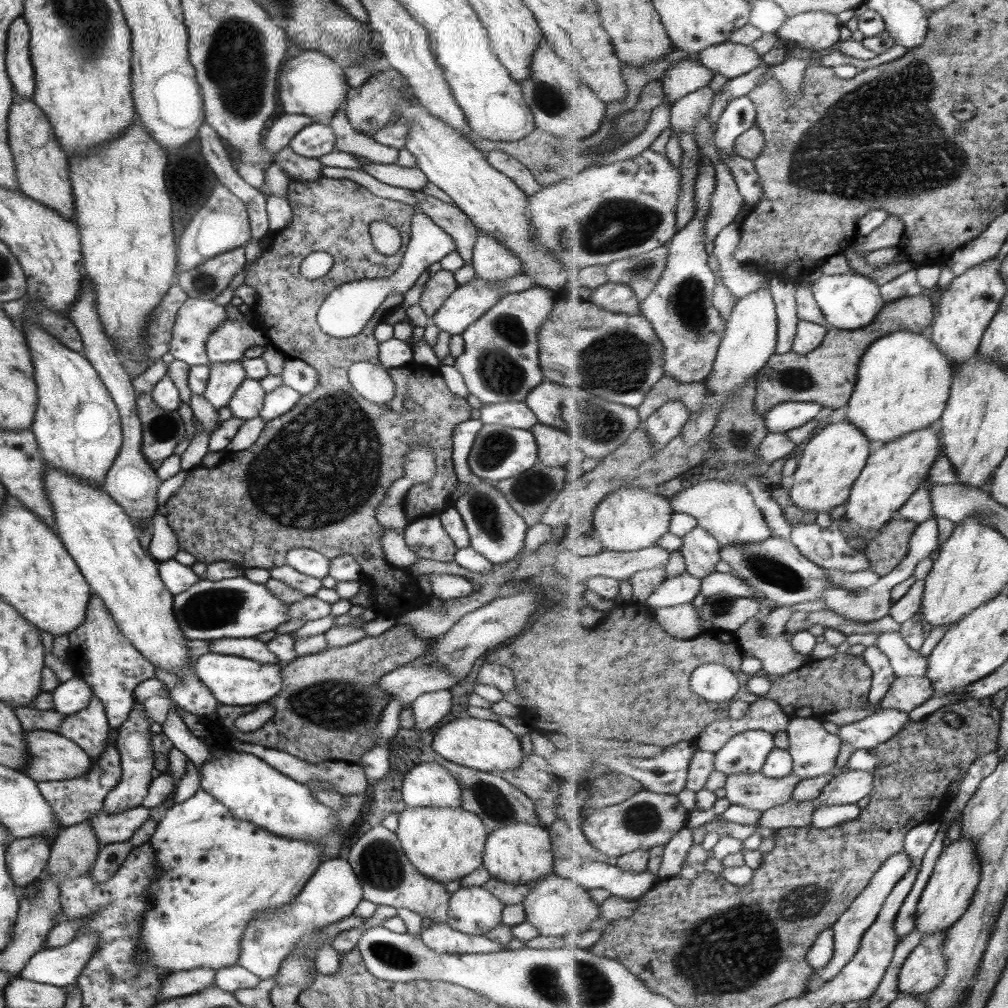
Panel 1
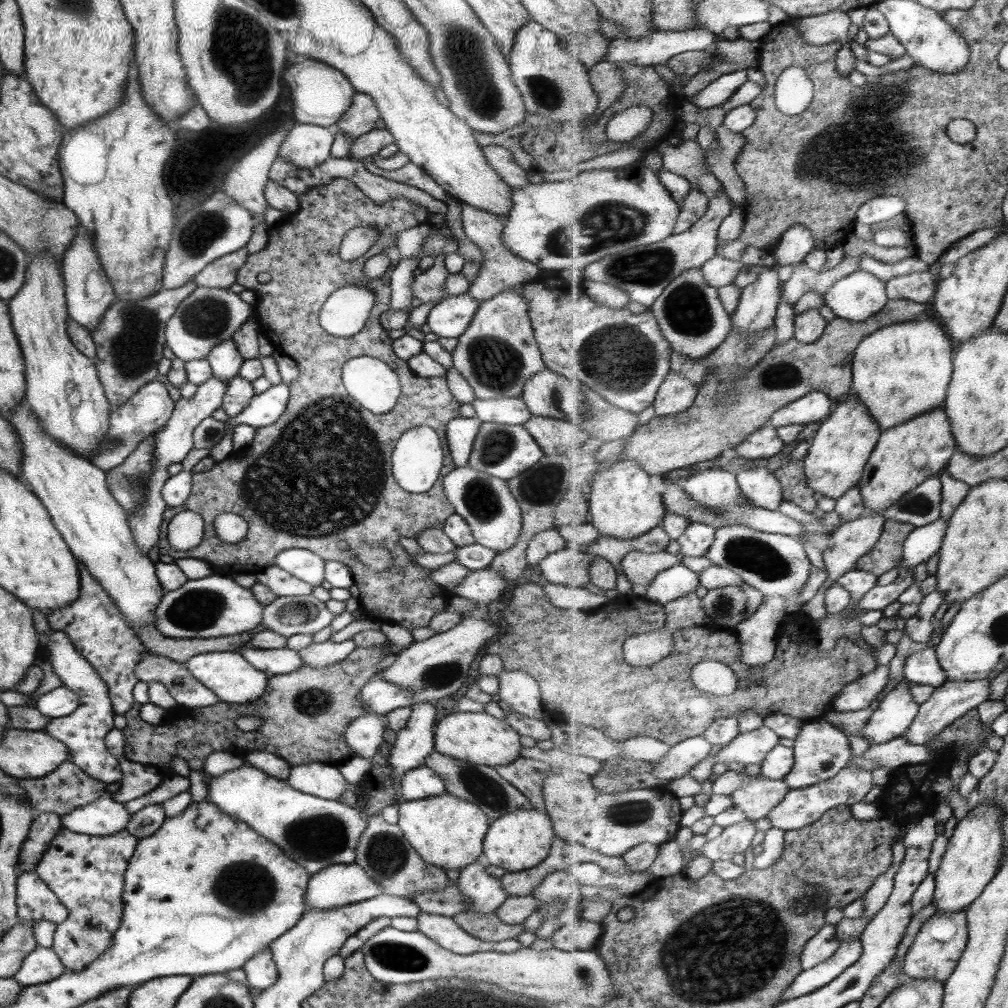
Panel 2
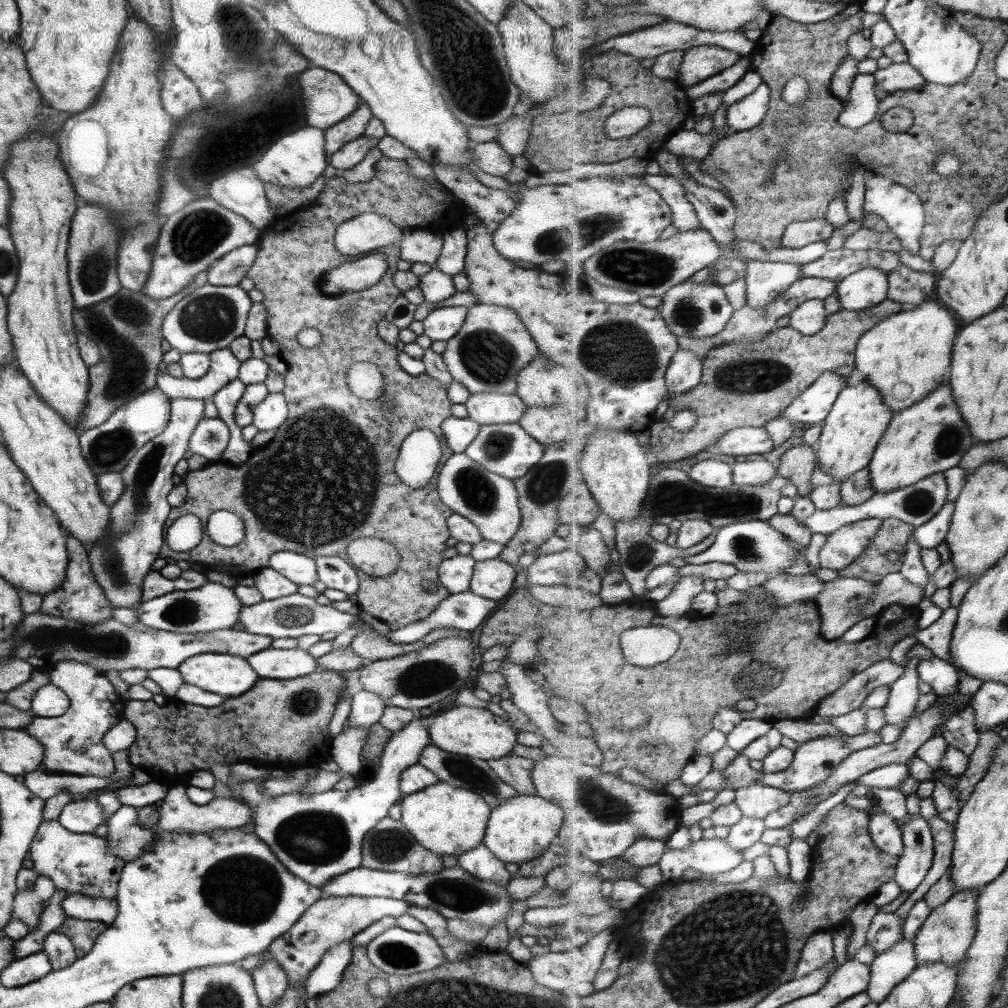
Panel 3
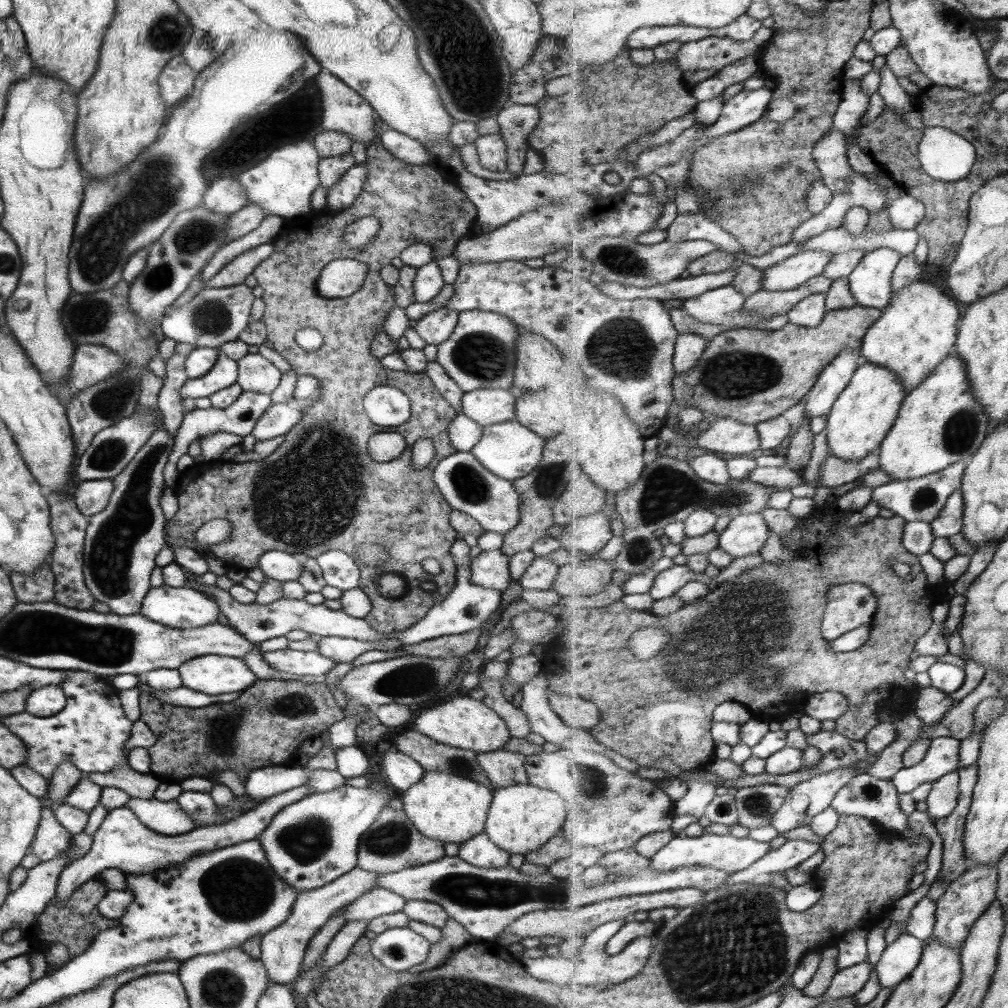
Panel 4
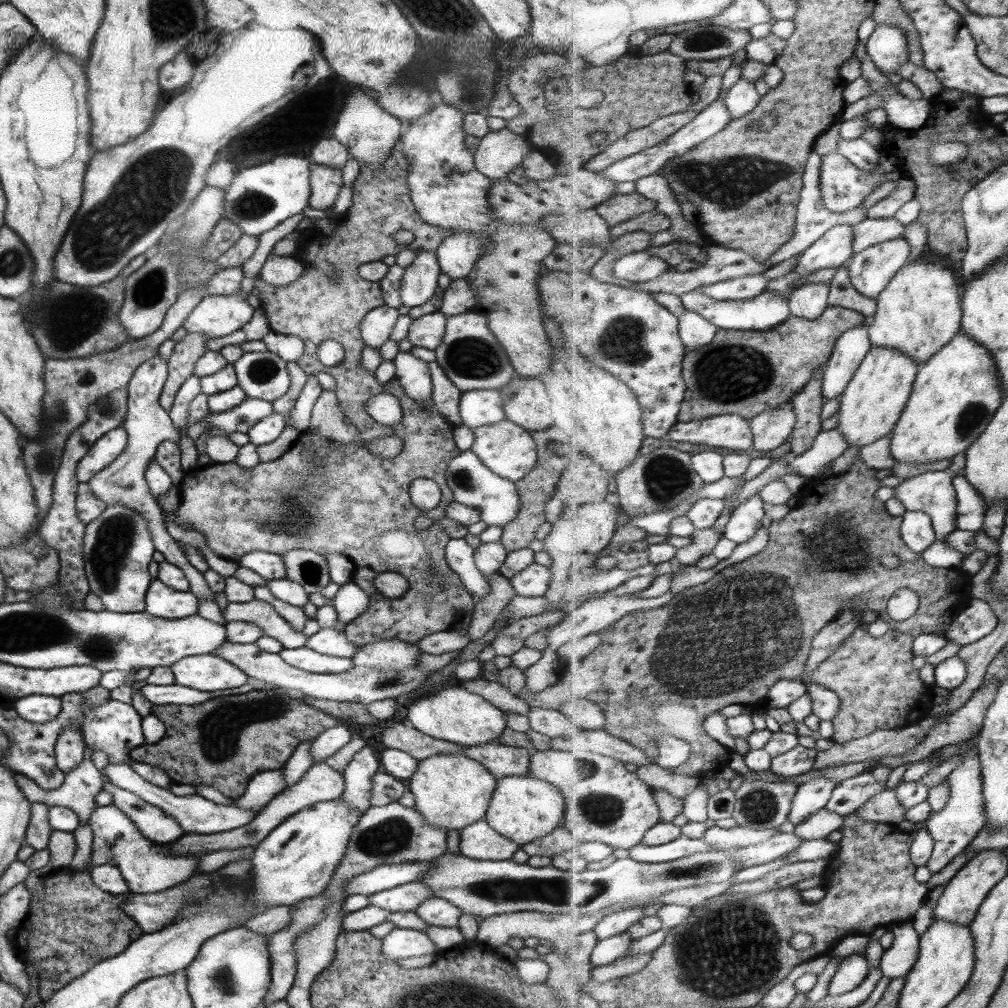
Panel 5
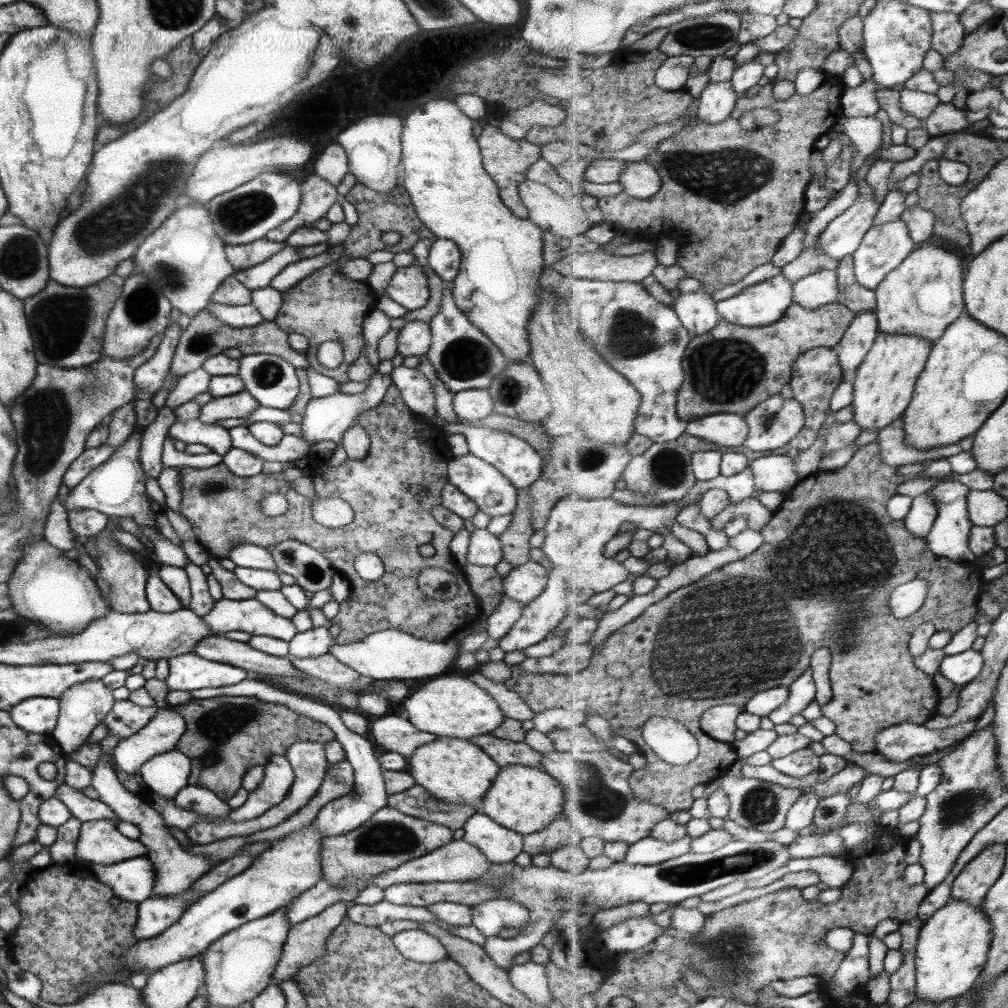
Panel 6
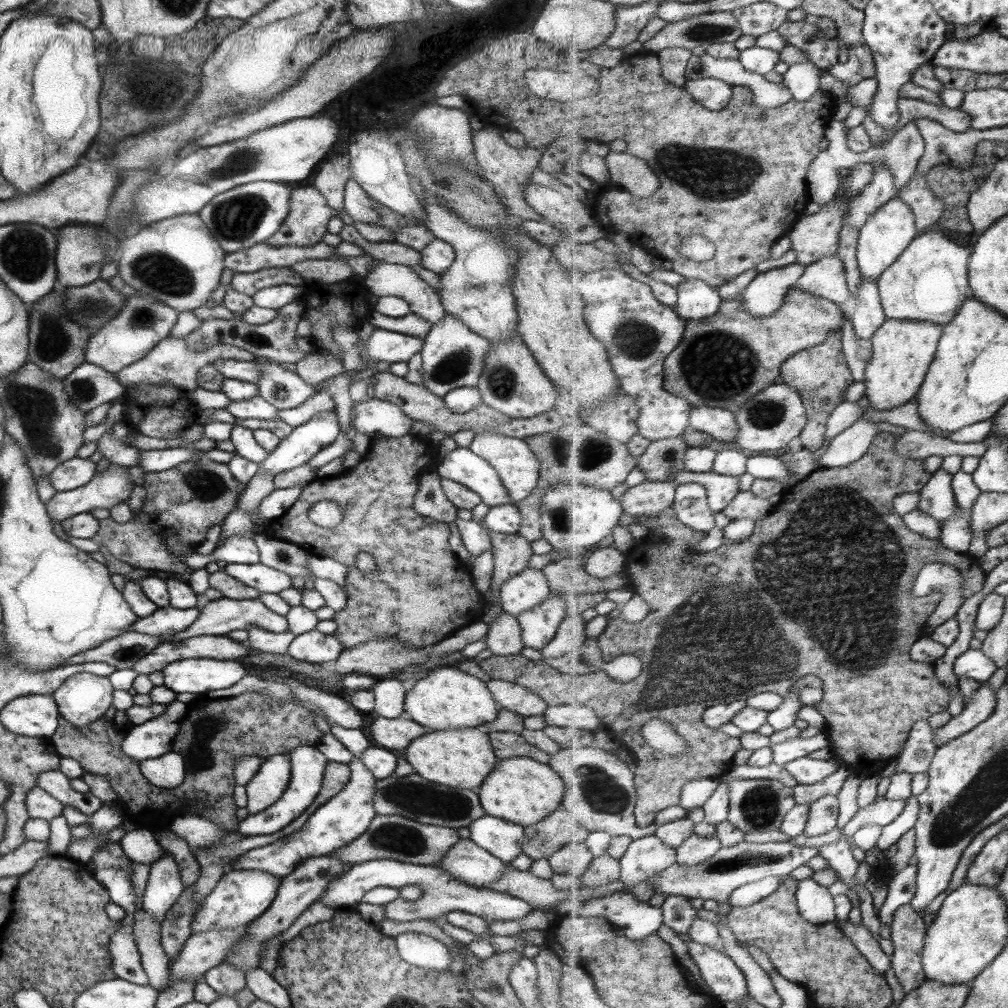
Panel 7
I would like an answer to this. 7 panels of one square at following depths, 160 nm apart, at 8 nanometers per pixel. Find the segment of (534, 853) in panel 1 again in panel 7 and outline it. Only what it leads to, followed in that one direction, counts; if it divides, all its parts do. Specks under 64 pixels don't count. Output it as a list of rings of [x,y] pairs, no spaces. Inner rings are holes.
[[[512,757],[496,760],[476,793],[485,814],[525,828],[541,822],[561,807],[564,786],[550,766],[526,757]]]

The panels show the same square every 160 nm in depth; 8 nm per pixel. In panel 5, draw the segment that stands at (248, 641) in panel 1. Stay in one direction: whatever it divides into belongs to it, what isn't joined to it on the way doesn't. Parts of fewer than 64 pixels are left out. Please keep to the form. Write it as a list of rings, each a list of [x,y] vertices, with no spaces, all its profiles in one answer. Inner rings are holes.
[[[305,647],[283,649],[277,656],[292,668],[312,674],[341,674],[354,665],[351,659],[324,656]]]

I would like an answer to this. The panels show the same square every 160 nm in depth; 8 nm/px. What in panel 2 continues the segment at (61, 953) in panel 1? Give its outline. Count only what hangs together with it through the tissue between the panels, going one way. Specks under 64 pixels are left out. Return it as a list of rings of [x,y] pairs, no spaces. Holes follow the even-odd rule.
[[[35,947],[24,957],[19,970],[11,976],[22,987],[43,984],[61,976],[67,967],[59,960],[52,948]]]

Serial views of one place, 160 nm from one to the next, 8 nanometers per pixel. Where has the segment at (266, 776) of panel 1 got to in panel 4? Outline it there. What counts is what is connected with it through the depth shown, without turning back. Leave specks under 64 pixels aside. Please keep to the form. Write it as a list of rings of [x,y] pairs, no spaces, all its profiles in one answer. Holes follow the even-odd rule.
[[[381,771],[372,787],[343,785],[329,792],[305,795],[284,806],[257,838],[272,871],[283,884],[300,893],[320,888],[357,867],[360,836],[375,822],[379,811],[388,806],[389,798],[384,792],[392,793],[392,788]]]

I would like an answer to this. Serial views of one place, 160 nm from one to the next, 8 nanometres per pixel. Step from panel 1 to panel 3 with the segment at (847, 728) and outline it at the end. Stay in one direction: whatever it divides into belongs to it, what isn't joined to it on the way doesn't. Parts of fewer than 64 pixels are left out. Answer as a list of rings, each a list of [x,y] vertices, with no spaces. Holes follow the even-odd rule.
[[[919,658],[908,661],[905,674],[893,684],[891,696],[883,709],[887,724],[903,724],[916,711],[921,695],[919,662]]]

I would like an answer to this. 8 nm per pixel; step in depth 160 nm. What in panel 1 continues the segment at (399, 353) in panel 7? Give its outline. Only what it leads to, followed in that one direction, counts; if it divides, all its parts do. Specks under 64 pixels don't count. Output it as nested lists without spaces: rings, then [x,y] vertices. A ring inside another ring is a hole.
[[[521,274],[511,276],[499,282],[483,282],[475,277],[471,282],[462,285],[456,285],[455,290],[443,301],[438,311],[430,319],[440,330],[448,332],[450,335],[460,335],[464,328],[475,322],[488,308],[491,308],[500,297],[507,296],[515,292],[523,292],[533,286],[533,281],[529,277]]]

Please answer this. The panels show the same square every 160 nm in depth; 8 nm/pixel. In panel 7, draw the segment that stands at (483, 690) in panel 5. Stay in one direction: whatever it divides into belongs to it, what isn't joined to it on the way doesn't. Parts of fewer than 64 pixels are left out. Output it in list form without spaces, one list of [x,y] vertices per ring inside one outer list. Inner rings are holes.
[[[490,679],[485,682],[485,686],[497,707],[509,710],[509,712],[524,718],[542,716],[543,711],[547,708],[539,696],[511,682]]]

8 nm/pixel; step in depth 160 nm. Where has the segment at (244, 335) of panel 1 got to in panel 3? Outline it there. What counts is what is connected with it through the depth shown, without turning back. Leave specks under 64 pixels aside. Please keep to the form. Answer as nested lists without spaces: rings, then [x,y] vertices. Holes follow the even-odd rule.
[[[218,348],[208,354],[207,372],[197,380],[173,378],[166,372],[156,373],[156,387],[170,399],[209,399],[231,379],[237,378],[240,360],[228,348]]]

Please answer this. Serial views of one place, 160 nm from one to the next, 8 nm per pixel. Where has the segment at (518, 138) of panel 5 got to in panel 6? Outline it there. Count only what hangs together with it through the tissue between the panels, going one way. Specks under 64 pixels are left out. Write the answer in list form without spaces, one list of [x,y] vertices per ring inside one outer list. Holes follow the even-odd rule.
[[[487,124],[483,126],[483,131],[476,142],[479,146],[482,168],[496,184],[501,203],[513,216],[527,219],[527,210],[523,207],[517,193],[517,183],[526,179],[527,168],[541,157],[541,148],[524,139],[511,140],[504,136],[499,128]]]

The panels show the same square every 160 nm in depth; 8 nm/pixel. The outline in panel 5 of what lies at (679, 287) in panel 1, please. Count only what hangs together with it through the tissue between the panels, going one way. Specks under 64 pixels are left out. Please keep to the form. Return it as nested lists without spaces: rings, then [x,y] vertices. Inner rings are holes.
[[[762,273],[702,286],[699,291],[717,300],[749,300],[763,294],[769,282],[771,279]]]

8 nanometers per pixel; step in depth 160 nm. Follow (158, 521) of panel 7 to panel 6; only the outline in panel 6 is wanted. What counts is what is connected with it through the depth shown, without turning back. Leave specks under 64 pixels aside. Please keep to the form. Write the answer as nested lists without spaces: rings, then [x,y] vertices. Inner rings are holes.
[[[392,384],[388,386],[387,392],[377,407],[361,414],[360,424],[370,438],[367,454],[362,459],[345,459],[337,466],[330,466],[328,460],[309,457],[309,454],[307,456],[311,484],[315,491],[314,498],[333,496],[344,500],[351,507],[353,518],[345,526],[327,528],[315,522],[312,517],[313,501],[293,490],[293,487],[284,479],[283,469],[268,475],[259,473],[243,478],[231,474],[222,462],[204,469],[180,468],[178,477],[181,483],[182,499],[179,515],[189,522],[198,544],[217,558],[228,558],[230,550],[235,547],[232,545],[234,538],[240,538],[243,543],[254,544],[261,548],[293,539],[323,553],[323,556],[330,560],[337,574],[341,574],[350,584],[348,599],[338,604],[338,614],[328,624],[328,626],[339,628],[338,636],[334,639],[337,645],[361,641],[369,634],[386,629],[399,630],[428,642],[449,640],[457,631],[477,622],[481,610],[467,584],[464,572],[450,555],[448,546],[453,538],[452,532],[437,524],[431,516],[432,506],[440,504],[441,489],[448,483],[447,465],[453,457],[446,443],[448,430],[436,427],[431,422],[420,422],[418,418],[415,418],[401,400],[400,392]],[[268,494],[284,496],[285,512],[270,517],[260,511],[260,502]],[[421,544],[431,544],[434,554],[429,557],[419,555],[417,547]],[[362,552],[370,552],[381,559],[384,571],[377,580],[364,581],[355,572],[353,561]],[[424,568],[440,568],[452,574],[458,586],[458,593],[453,598],[444,601],[436,601],[425,596],[416,583],[420,570]]]

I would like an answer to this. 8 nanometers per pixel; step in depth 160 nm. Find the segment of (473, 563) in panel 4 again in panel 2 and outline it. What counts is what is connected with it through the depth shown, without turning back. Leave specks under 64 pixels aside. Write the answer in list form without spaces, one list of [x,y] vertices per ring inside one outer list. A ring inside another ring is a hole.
[[[486,567],[483,570],[469,571],[451,590],[447,591],[451,596],[461,596],[475,604],[486,606],[501,594],[506,585],[507,582],[502,576]]]

